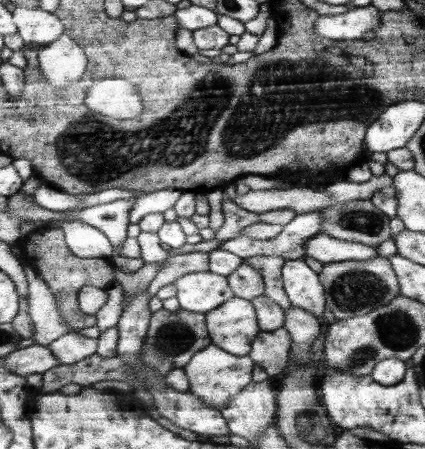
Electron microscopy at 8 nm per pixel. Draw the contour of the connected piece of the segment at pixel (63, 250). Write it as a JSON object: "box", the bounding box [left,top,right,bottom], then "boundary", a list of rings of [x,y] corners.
{"box":[18,227,118,329],"boundary":[[[43,227],[18,243],[25,251],[25,260],[40,271],[46,283],[50,285],[52,293],[56,295],[60,311],[62,311],[68,327],[70,329],[85,329],[97,326],[99,324],[98,316],[87,314],[80,308],[80,294],[88,286],[107,289],[112,282],[117,281],[118,276],[114,273],[114,264],[111,260],[109,258],[80,258],[80,256],[76,256],[66,244],[66,236],[62,227]]]}

